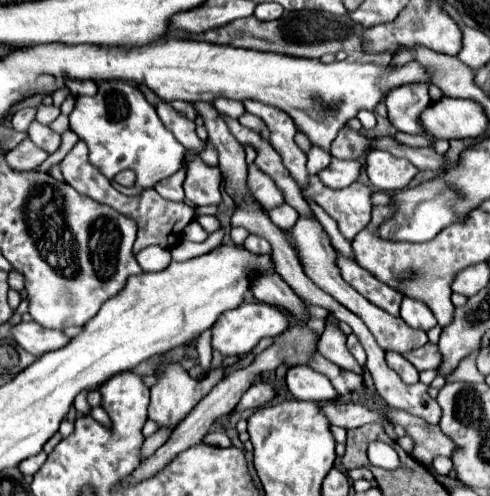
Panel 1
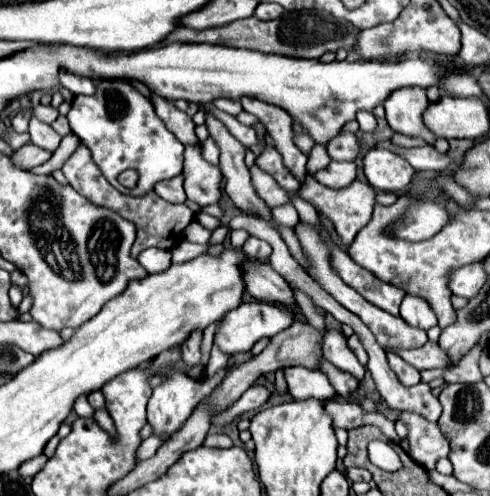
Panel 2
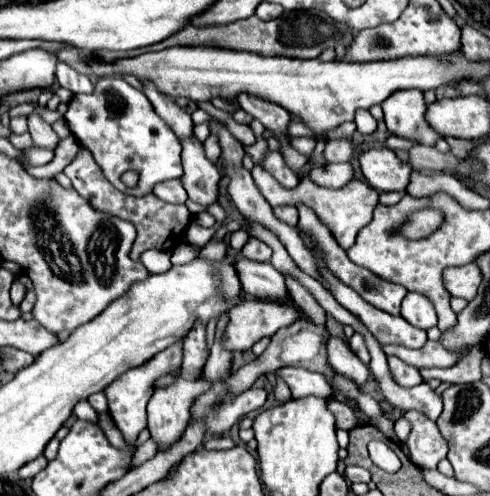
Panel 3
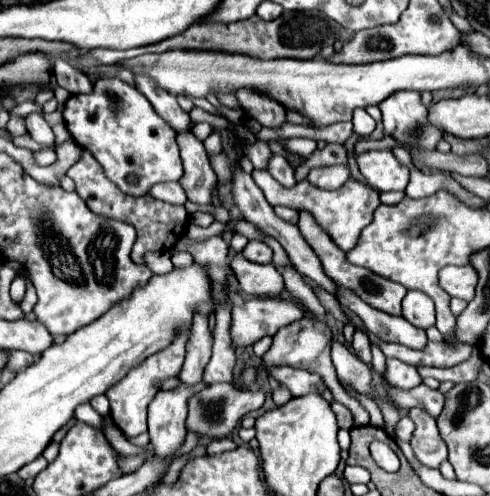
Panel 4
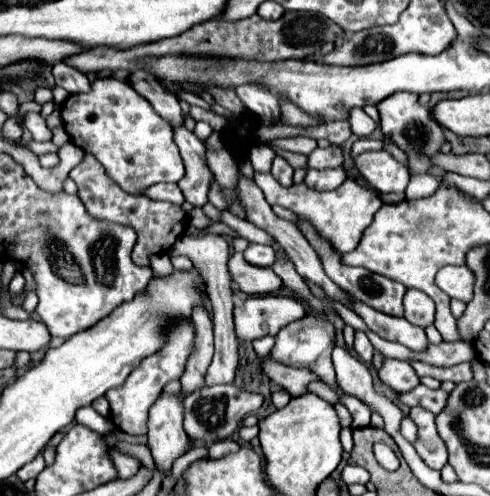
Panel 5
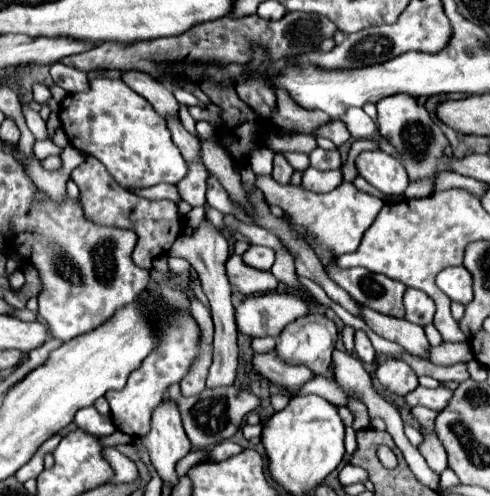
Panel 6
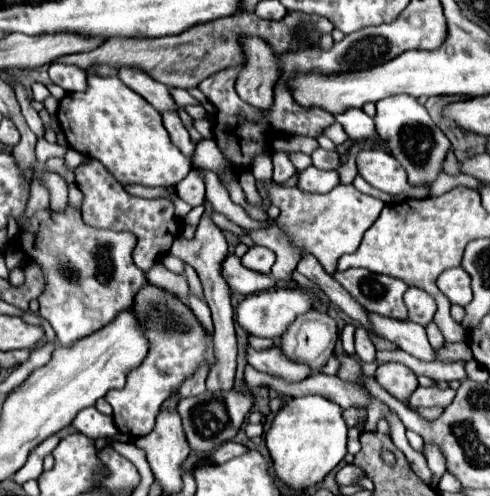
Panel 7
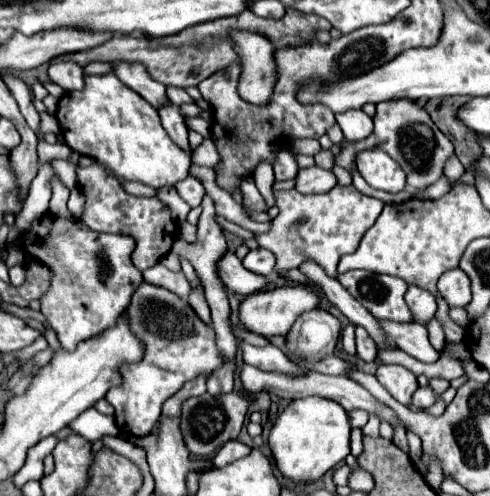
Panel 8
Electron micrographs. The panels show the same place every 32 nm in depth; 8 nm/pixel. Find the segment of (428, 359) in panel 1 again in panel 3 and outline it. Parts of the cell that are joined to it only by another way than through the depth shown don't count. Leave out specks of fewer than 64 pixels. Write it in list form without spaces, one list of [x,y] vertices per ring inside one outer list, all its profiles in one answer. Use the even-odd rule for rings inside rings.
[[[426,342],[422,348],[418,350],[410,350],[404,346],[384,346],[386,356],[398,356],[400,360],[404,360],[406,364],[412,364],[414,368],[422,370],[422,368],[450,368],[452,364],[456,364],[462,356],[454,356],[452,352],[448,354],[446,348],[442,348],[438,342]]]

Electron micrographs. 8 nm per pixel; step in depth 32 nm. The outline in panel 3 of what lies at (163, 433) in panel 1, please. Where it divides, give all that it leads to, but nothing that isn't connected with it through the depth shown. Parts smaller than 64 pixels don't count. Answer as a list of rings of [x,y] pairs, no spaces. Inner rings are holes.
[[[150,438],[150,440],[146,440],[144,444],[140,444],[140,446],[136,448],[134,458],[132,458],[132,466],[138,466],[138,464],[146,462],[146,460],[152,458],[154,454],[156,454],[156,442]]]

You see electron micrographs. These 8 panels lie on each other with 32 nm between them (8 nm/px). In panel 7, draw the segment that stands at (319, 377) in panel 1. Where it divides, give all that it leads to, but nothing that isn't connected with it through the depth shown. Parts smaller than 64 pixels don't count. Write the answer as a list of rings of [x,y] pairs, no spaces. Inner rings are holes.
[[[276,346],[268,348],[268,350],[262,350],[262,352],[258,352],[254,348],[248,348],[248,364],[254,366],[256,370],[264,372],[264,374],[288,380],[290,384],[306,380],[312,374],[312,370],[308,366],[294,364],[294,362],[286,360]]]

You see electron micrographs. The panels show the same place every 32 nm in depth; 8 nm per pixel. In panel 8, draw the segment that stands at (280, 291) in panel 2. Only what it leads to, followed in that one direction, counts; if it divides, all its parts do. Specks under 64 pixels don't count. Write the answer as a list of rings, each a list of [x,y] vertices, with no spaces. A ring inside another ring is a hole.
[[[226,252],[224,258],[218,262],[218,274],[224,280],[226,288],[230,288],[236,294],[244,294],[244,296],[254,294],[270,284],[270,278],[248,272],[242,266],[242,260],[232,252]]]

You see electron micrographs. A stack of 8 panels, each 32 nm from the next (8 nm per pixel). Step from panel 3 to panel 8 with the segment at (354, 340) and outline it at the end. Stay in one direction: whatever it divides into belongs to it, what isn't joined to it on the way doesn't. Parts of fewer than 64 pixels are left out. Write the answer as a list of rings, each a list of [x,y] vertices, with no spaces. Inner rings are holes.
[[[356,326],[356,350],[358,350],[358,356],[364,360],[364,362],[374,362],[376,360],[376,344],[374,340],[368,336],[368,332],[360,326]]]

